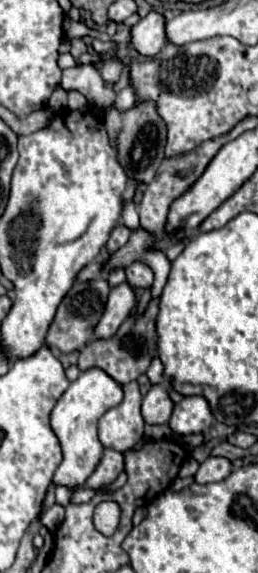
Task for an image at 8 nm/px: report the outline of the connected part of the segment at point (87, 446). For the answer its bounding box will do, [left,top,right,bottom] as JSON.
[51,369,123,491]

